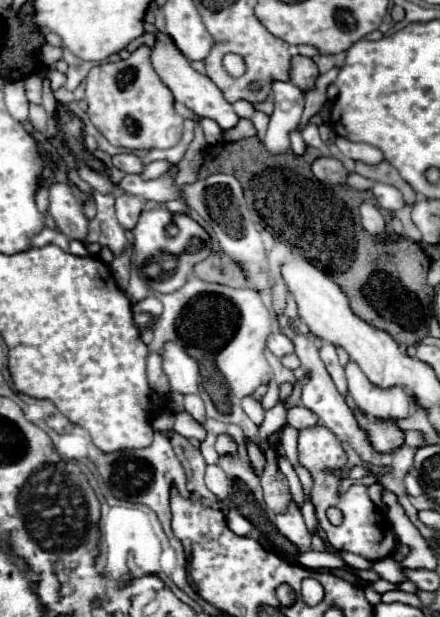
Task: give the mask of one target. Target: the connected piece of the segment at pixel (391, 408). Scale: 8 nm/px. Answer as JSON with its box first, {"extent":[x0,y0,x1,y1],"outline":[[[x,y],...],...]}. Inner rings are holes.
{"extent":[345,360,411,420],"outline":[[[353,360],[347,362],[345,376],[349,382],[351,398],[369,416],[399,420],[409,414],[411,396],[401,386],[391,386],[391,388],[375,386]]]}

